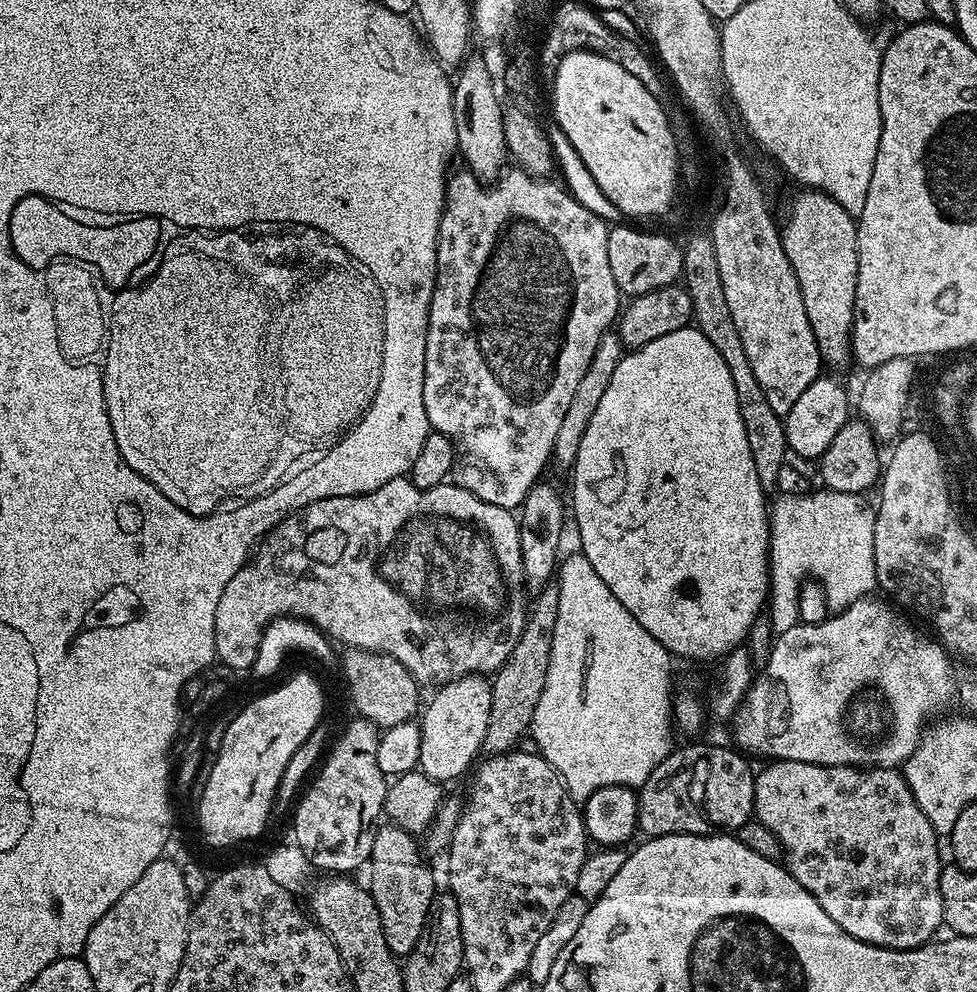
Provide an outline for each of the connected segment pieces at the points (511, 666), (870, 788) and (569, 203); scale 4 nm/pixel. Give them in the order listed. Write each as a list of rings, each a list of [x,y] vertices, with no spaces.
[[[549,582],[535,593],[528,621],[504,665],[491,677],[490,722],[486,726],[483,751],[488,754],[510,752],[532,727],[532,714],[542,686],[546,682],[546,666],[550,662],[550,646],[554,638],[554,622],[558,622],[558,586]]]
[[[772,760],[765,763],[765,766],[761,772],[757,771],[753,779],[752,790],[752,811],[755,819],[762,826],[766,828],[779,841],[780,851],[782,853],[783,863],[786,865],[787,871],[794,877],[801,886],[808,891],[809,894],[816,900],[818,906],[822,908],[834,920],[838,922],[838,926],[842,930],[846,930],[848,936],[858,938],[863,944],[877,944],[880,948],[920,948],[923,944],[929,943],[937,935],[935,934],[939,928],[942,928],[944,924],[944,911],[942,910],[942,890],[940,889],[940,869],[942,867],[942,861],[940,861],[940,848],[938,843],[938,837],[934,826],[930,822],[930,818],[926,818],[926,814],[922,814],[922,810],[918,806],[918,802],[914,798],[914,794],[910,790],[910,786],[904,780],[903,771],[895,768],[853,768],[852,766],[826,766],[825,764],[811,764],[810,762],[794,762],[793,760]]]
[[[461,170],[461,172],[456,172],[456,171],[453,171],[453,172],[452,172],[452,173],[451,173],[451,175],[449,175],[449,177],[448,177],[448,190],[447,190],[447,193],[446,193],[446,195],[445,195],[445,198],[444,198],[444,213],[443,213],[443,214],[442,214],[442,218],[441,218],[441,219],[440,219],[440,229],[439,229],[439,230],[438,230],[438,238],[437,238],[437,239],[436,239],[436,285],[435,285],[435,286],[434,286],[434,294],[433,294],[433,295],[432,295],[432,301],[431,301],[431,302],[430,302],[430,310],[429,310],[429,311],[428,311],[428,329],[427,329],[427,330],[426,330],[426,366],[425,366],[425,367],[424,367],[424,385],[423,385],[423,386],[422,386],[422,398],[423,398],[423,399],[424,399],[424,405],[425,405],[425,406],[426,406],[426,418],[427,418],[427,419],[428,419],[428,423],[429,423],[429,425],[431,425],[431,427],[432,427],[432,428],[433,428],[433,429],[435,429],[435,431],[438,431],[438,432],[441,432],[441,433],[442,433],[442,434],[446,434],[446,435],[447,435],[447,436],[448,436],[448,437],[449,437],[449,438],[450,438],[450,442],[451,442],[451,443],[452,443],[452,445],[453,445],[453,446],[454,446],[454,450],[455,450],[455,451],[456,451],[456,463],[457,463],[457,465],[458,465],[458,467],[457,467],[457,468],[456,468],[456,469],[455,469],[455,472],[454,472],[454,476],[455,476],[455,479],[456,479],[456,480],[457,480],[457,481],[458,481],[458,483],[459,483],[459,485],[460,485],[460,487],[462,487],[462,488],[465,488],[465,489],[466,489],[466,490],[470,490],[470,494],[474,494],[474,495],[475,495],[475,496],[477,496],[477,497],[478,497],[478,498],[482,498],[482,499],[483,499],[483,500],[485,500],[485,501],[486,501],[486,502],[490,502],[490,506],[498,506],[498,507],[499,507],[499,508],[506,508],[506,509],[509,509],[509,510],[516,510],[516,509],[519,509],[519,508],[520,508],[520,507],[521,507],[521,505],[523,505],[523,502],[524,502],[524,499],[525,499],[525,498],[526,498],[526,494],[527,494],[527,493],[528,493],[528,491],[530,491],[530,489],[531,489],[531,488],[532,488],[532,487],[534,487],[534,486],[535,486],[535,485],[536,485],[536,484],[537,484],[537,483],[538,483],[538,481],[539,481],[539,480],[540,480],[540,479],[541,479],[541,477],[543,477],[543,476],[540,476],[540,475],[542,475],[542,474],[543,474],[543,472],[544,472],[544,467],[546,467],[546,466],[547,466],[547,467],[549,467],[549,464],[550,464],[550,461],[551,461],[551,458],[552,458],[552,447],[553,447],[553,446],[554,446],[554,437],[556,437],[556,435],[557,435],[557,434],[558,434],[558,429],[560,429],[560,427],[561,427],[561,426],[562,426],[562,417],[563,417],[563,416],[564,416],[564,415],[566,415],[566,410],[567,410],[567,408],[569,408],[569,406],[570,406],[570,402],[571,402],[571,400],[573,400],[573,399],[574,399],[574,390],[575,390],[575,388],[577,388],[577,387],[578,387],[578,382],[582,382],[582,374],[586,374],[586,366],[590,366],[590,358],[594,358],[594,350],[598,350],[598,342],[599,342],[599,341],[600,341],[600,339],[601,339],[601,338],[603,338],[603,337],[604,337],[604,333],[605,333],[605,332],[607,332],[607,331],[609,331],[609,329],[611,329],[611,328],[612,328],[612,327],[613,327],[613,325],[615,325],[615,324],[616,324],[616,323],[617,323],[617,320],[618,320],[618,317],[619,317],[619,315],[620,315],[620,313],[621,313],[621,311],[622,311],[622,293],[621,293],[621,290],[620,290],[620,287],[618,287],[618,285],[616,285],[616,283],[615,283],[615,282],[614,282],[614,273],[613,273],[613,272],[611,272],[611,270],[610,270],[610,258],[609,258],[609,256],[607,256],[607,254],[606,254],[606,242],[607,242],[607,241],[608,241],[608,230],[609,230],[609,225],[608,225],[608,224],[607,224],[607,223],[606,223],[606,221],[605,221],[605,220],[603,220],[603,219],[602,219],[602,218],[598,218],[598,217],[597,217],[597,216],[595,216],[595,215],[594,215],[594,214],[590,214],[590,210],[586,210],[586,206],[582,206],[582,205],[581,205],[581,204],[580,204],[580,203],[579,203],[579,202],[578,202],[578,201],[576,201],[576,200],[575,200],[575,199],[574,199],[574,198],[573,198],[573,196],[572,196],[572,195],[571,195],[571,194],[569,194],[569,193],[568,193],[568,191],[567,191],[567,190],[565,190],[565,189],[564,189],[564,188],[563,188],[563,187],[561,187],[561,185],[560,185],[560,184],[559,184],[559,183],[556,183],[556,184],[557,184],[557,185],[556,185],[556,184],[551,184],[551,183],[552,183],[552,182],[553,182],[553,181],[552,181],[552,180],[551,180],[551,179],[548,179],[548,178],[541,178],[541,177],[539,177],[539,176],[531,176],[531,175],[530,175],[530,174],[526,174],[526,173],[525,173],[525,172],[522,172],[522,171],[519,171],[519,170],[508,170],[508,171],[505,171],[505,172],[504,172],[504,173],[503,173],[503,175],[501,175],[501,176],[500,176],[500,177],[499,177],[499,179],[497,179],[497,180],[496,180],[496,181],[495,181],[495,183],[493,183],[493,184],[492,184],[492,185],[491,185],[491,186],[485,186],[485,185],[484,185],[484,184],[483,184],[483,183],[482,183],[482,181],[480,181],[480,179],[478,179],[478,177],[477,177],[477,176],[476,176],[476,175],[474,175],[474,174],[473,174],[473,173],[472,173],[472,172],[470,172],[470,171],[467,171],[467,170]]]

